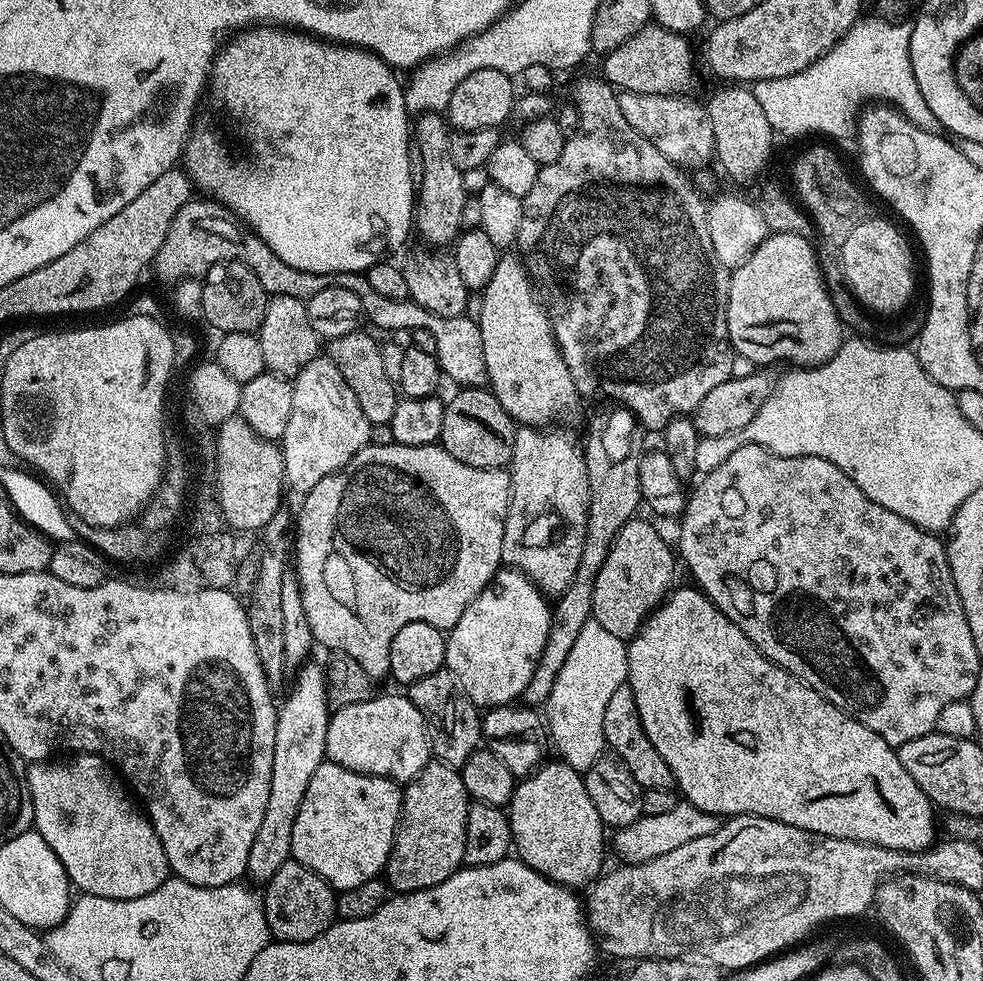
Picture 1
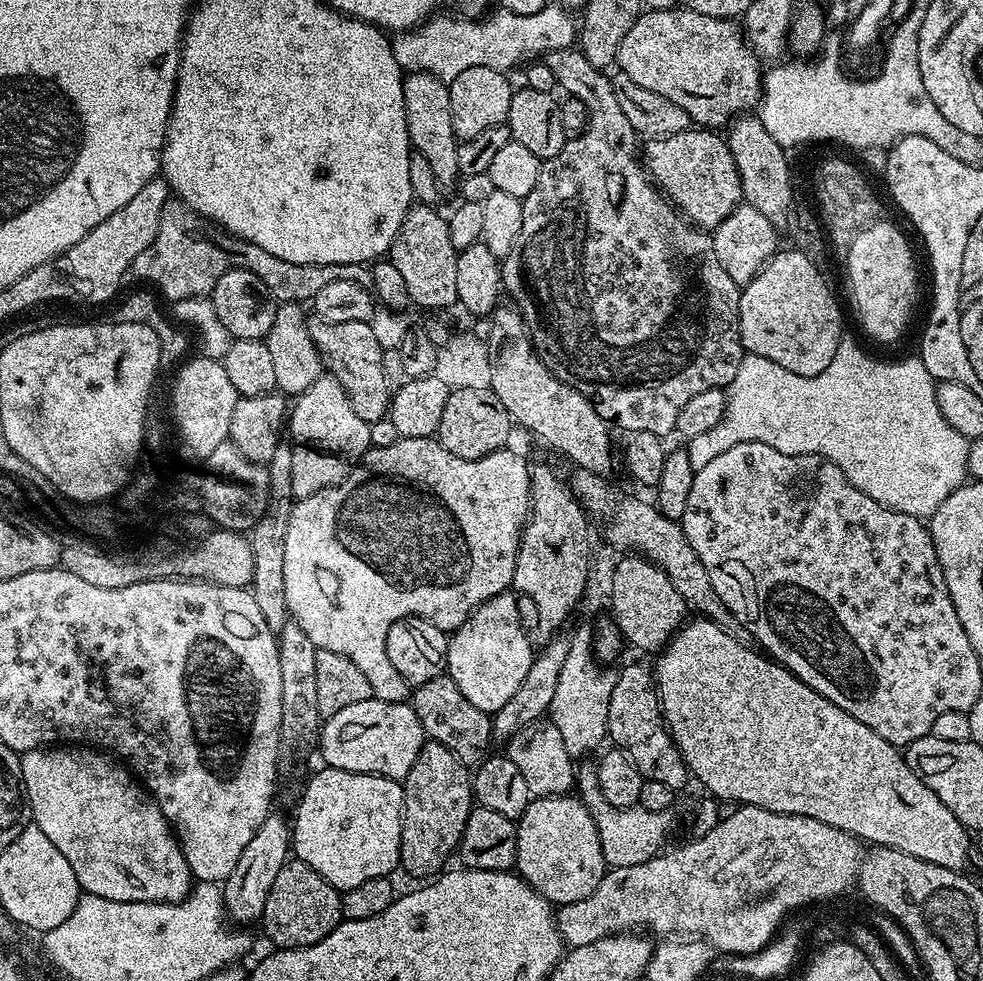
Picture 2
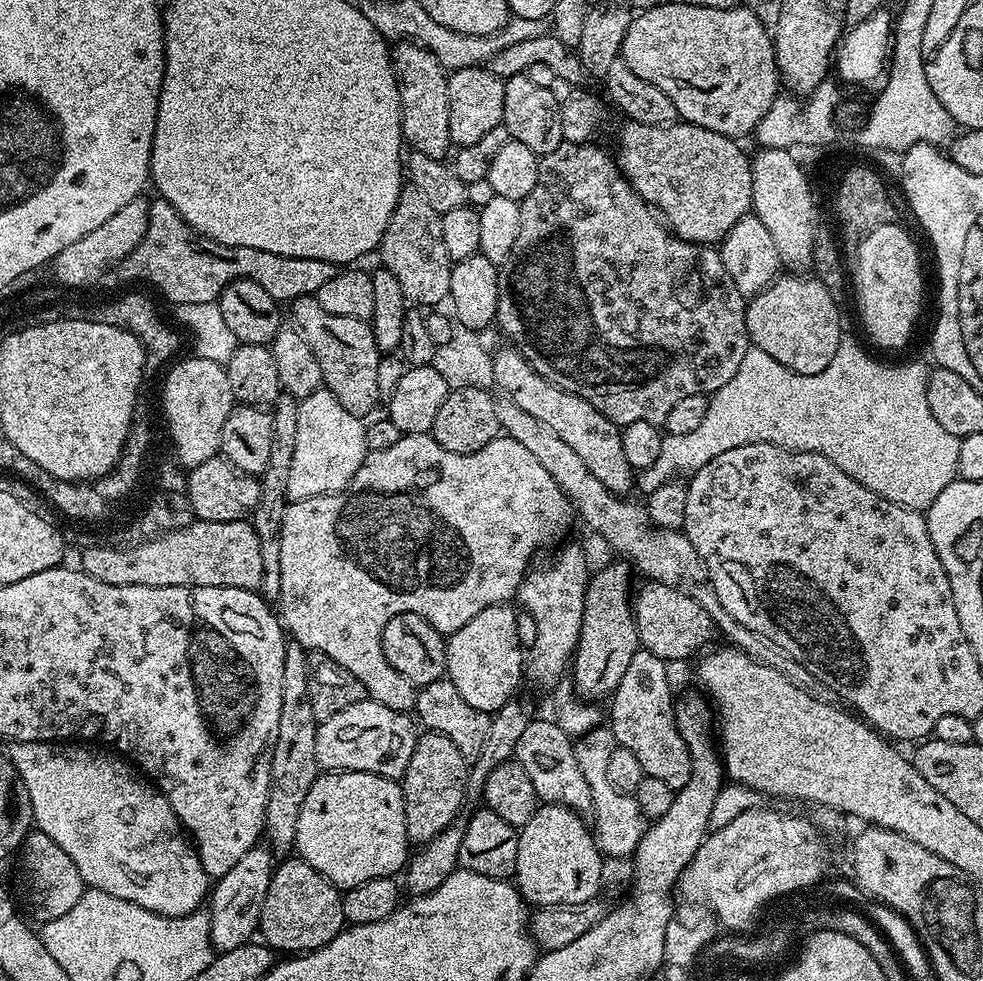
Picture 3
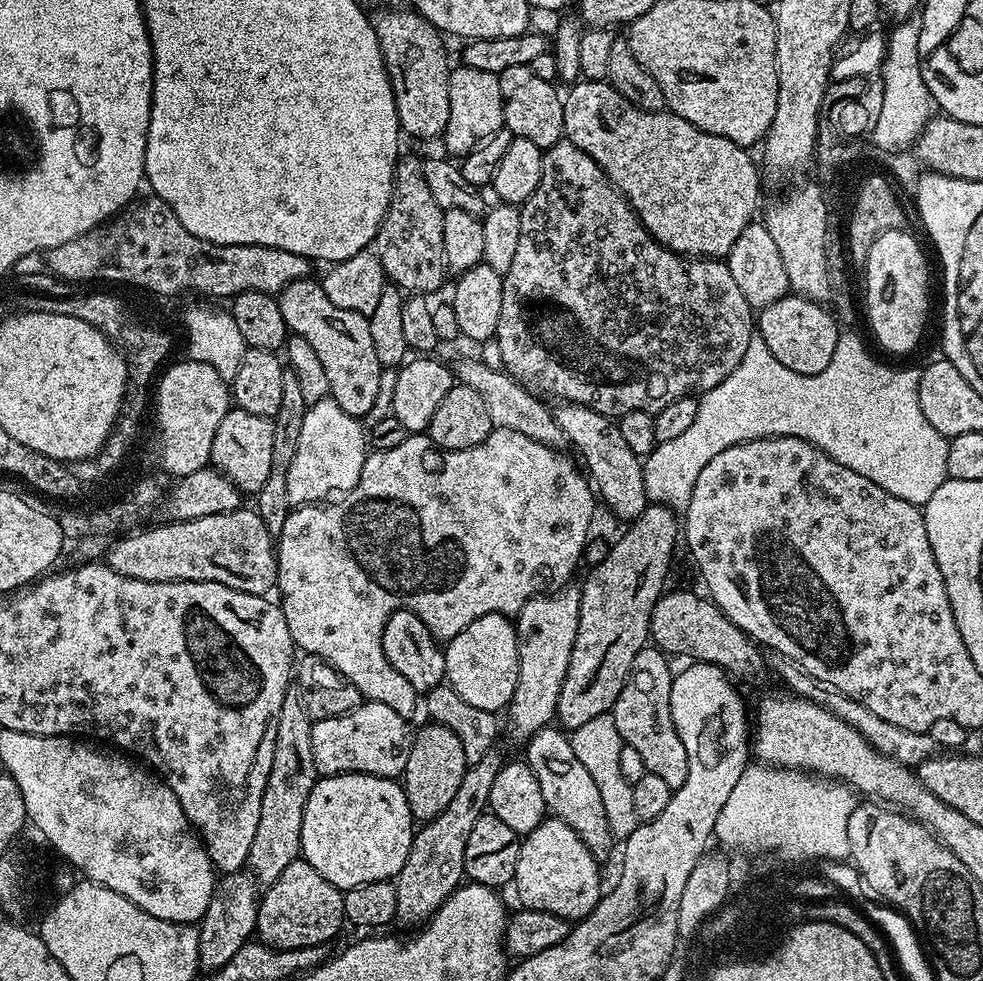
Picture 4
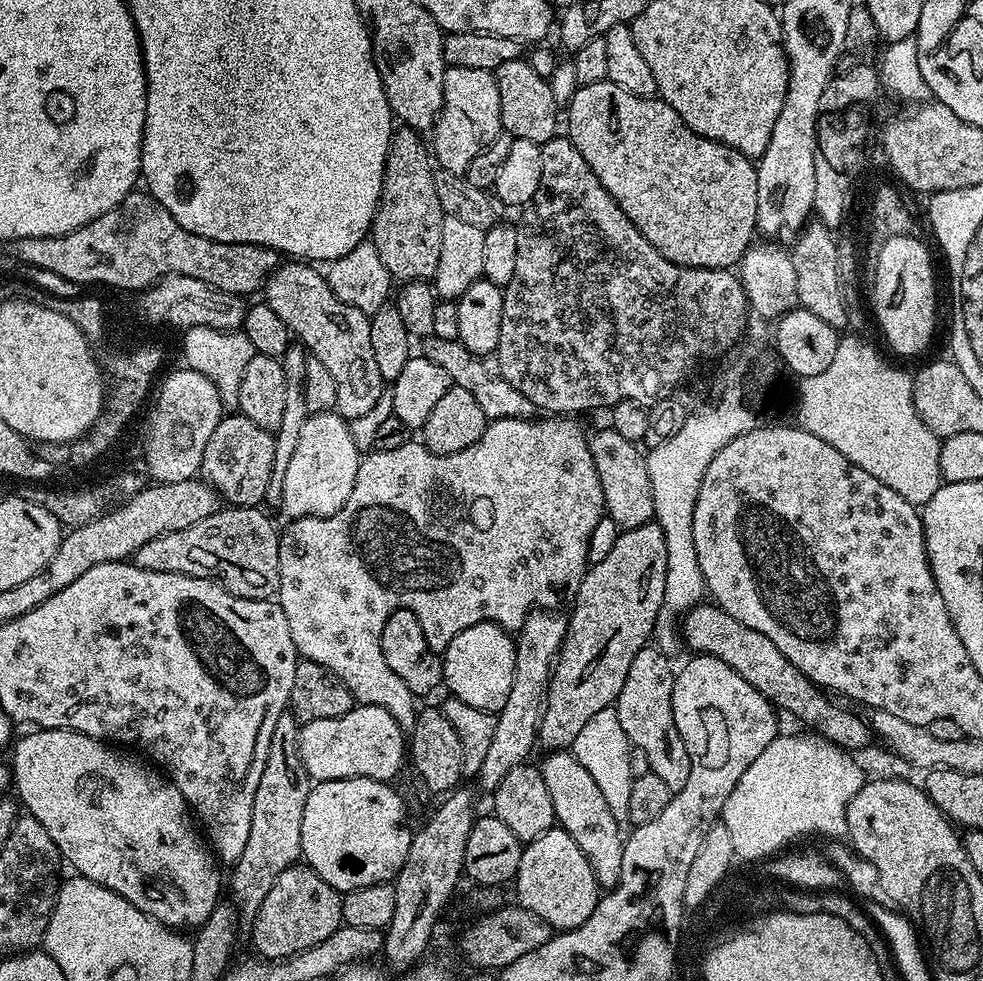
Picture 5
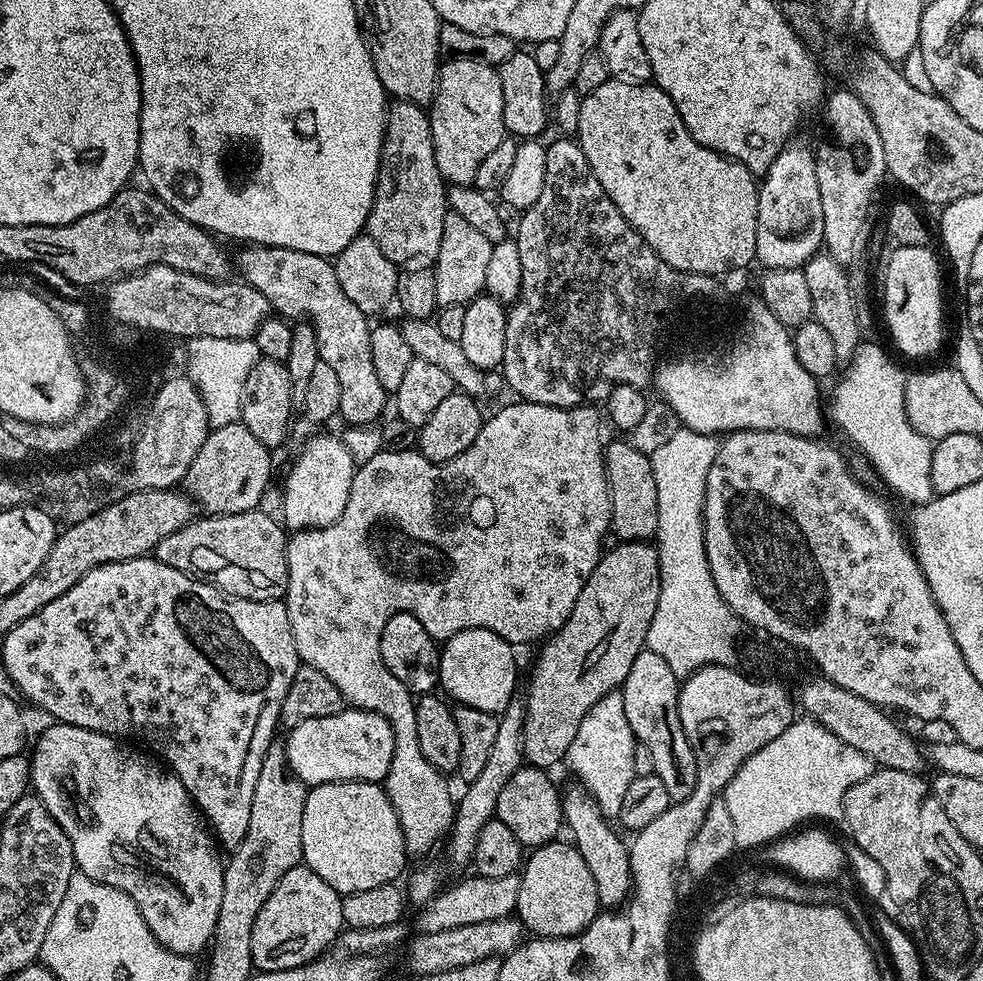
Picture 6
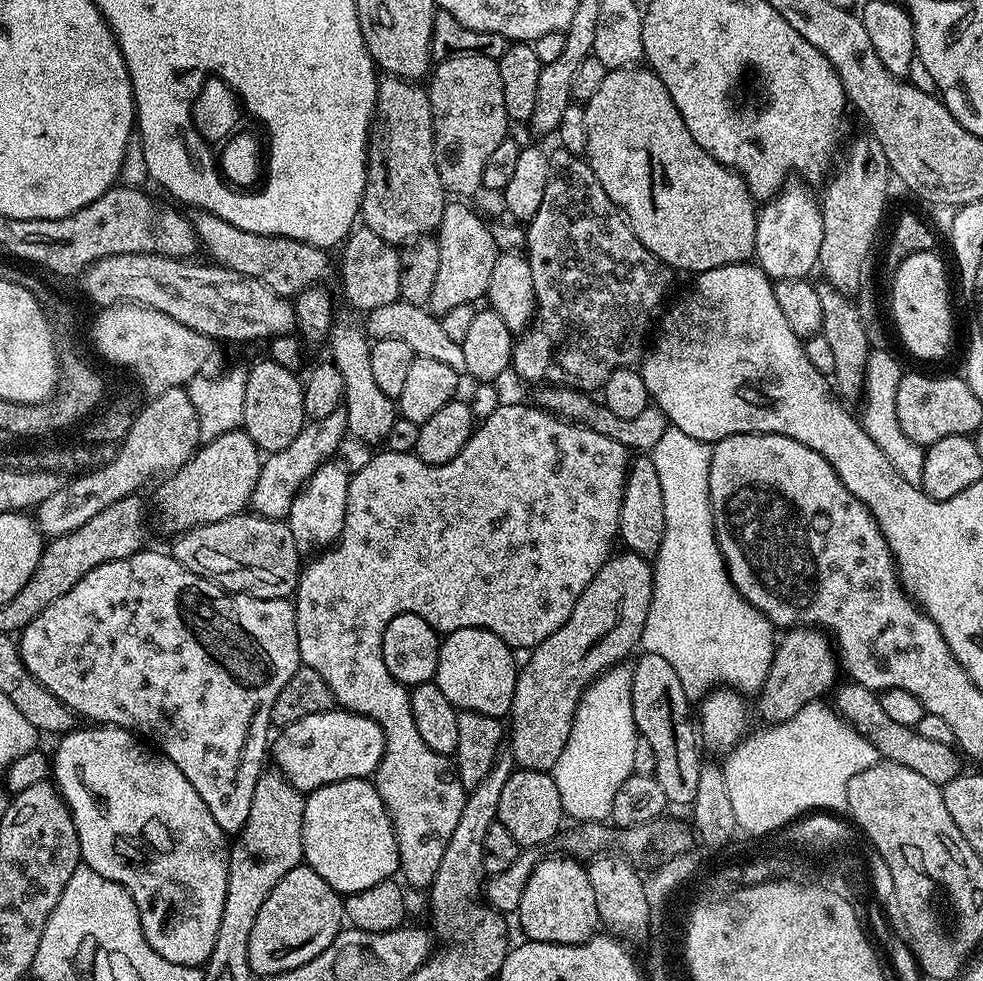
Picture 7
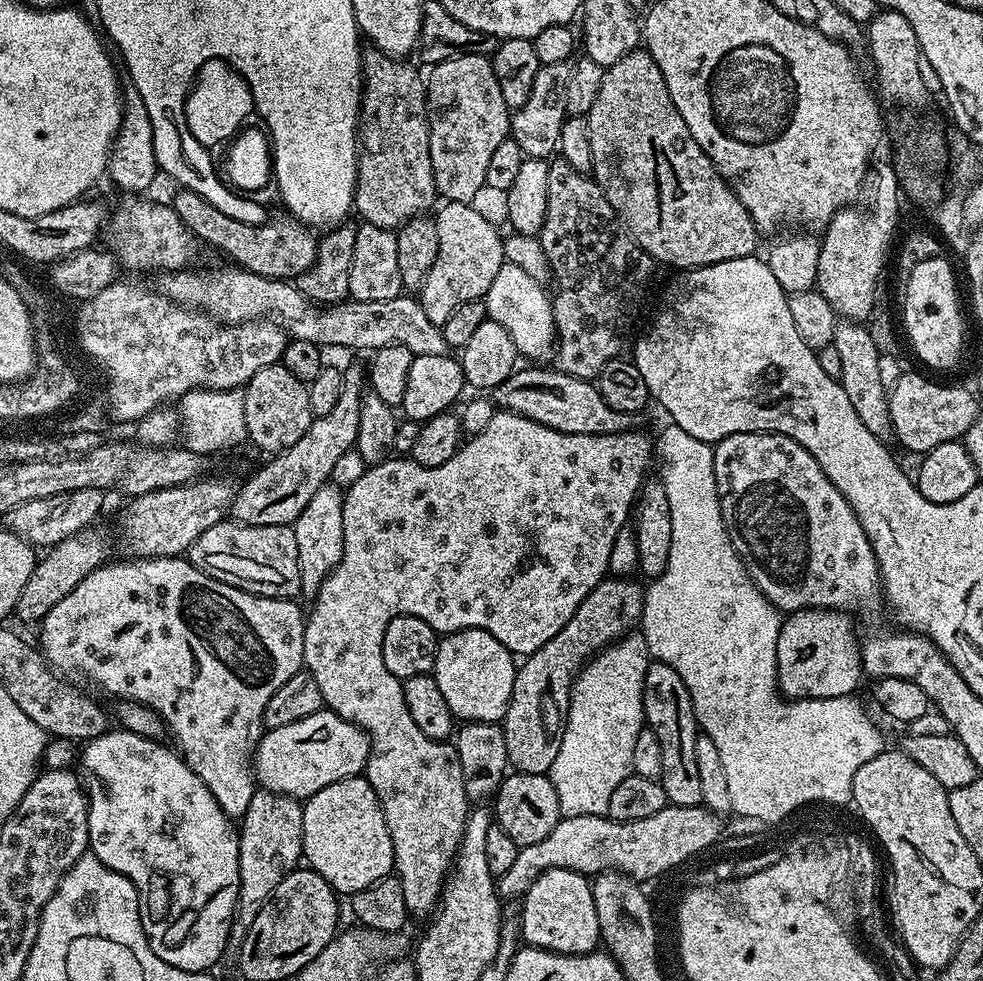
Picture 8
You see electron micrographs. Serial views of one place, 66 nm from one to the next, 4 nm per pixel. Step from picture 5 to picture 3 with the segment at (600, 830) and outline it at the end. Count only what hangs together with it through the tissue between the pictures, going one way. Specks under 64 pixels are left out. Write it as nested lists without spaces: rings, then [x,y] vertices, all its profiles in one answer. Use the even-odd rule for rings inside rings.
[[[533,718],[526,730],[522,730],[522,738],[518,738],[514,759],[526,770],[530,782],[534,782],[537,801],[562,804],[581,814],[591,813],[590,786],[586,783],[586,774],[582,774],[582,766],[578,766],[573,737],[564,733],[555,719]]]

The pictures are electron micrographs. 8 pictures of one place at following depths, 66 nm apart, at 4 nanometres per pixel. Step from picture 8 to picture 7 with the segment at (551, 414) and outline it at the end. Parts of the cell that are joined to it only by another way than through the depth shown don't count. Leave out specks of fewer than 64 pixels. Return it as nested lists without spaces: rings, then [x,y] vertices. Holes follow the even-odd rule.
[[[540,386],[535,389],[535,392],[535,403],[544,411],[573,424],[583,424],[584,427],[594,430],[598,434],[606,434],[606,438],[610,438],[614,442],[622,442],[622,446],[626,446],[636,454],[651,453],[652,448],[658,446],[662,434],[666,434],[666,430],[670,427],[668,415],[654,402],[649,402],[646,410],[642,410],[635,418],[618,418],[618,414],[610,411],[599,399],[593,398],[589,393],[579,392],[577,388]]]

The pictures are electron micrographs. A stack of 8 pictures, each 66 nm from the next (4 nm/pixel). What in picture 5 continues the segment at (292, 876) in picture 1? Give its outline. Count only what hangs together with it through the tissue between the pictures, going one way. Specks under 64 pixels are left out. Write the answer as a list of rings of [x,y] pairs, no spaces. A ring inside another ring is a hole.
[[[291,864],[286,870],[282,870],[282,874],[278,874],[274,890],[266,894],[266,902],[262,902],[256,919],[251,921],[255,955],[271,961],[286,960],[288,956],[298,955],[307,948],[325,941],[342,925],[341,899],[341,893],[331,888],[307,864]]]

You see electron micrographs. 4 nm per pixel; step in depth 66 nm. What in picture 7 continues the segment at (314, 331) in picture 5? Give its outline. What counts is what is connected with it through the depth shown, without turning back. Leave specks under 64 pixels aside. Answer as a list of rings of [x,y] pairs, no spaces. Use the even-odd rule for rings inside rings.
[[[197,211],[191,221],[203,251],[205,248],[219,267],[254,278],[270,286],[270,290],[274,290],[279,296],[295,298],[307,288],[324,282],[328,276],[329,253],[313,244],[298,242],[294,238],[250,234],[246,230],[238,230],[238,226],[230,226],[230,222],[209,212]],[[333,323],[330,331],[330,345],[332,344],[331,363],[338,366],[344,383],[344,403],[342,405],[348,422],[348,435],[358,438],[362,442],[373,446],[379,444],[392,432],[392,427],[398,424],[398,408],[394,401],[386,394],[382,394],[381,388],[374,383],[374,373],[370,370],[370,350],[372,344],[366,335],[365,329],[356,324]]]

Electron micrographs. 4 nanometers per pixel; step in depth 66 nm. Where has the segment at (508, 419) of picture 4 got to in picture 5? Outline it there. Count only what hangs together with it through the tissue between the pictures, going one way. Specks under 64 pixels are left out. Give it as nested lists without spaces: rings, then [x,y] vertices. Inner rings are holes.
[[[431,335],[423,344],[422,355],[437,366],[442,366],[442,370],[450,374],[455,387],[468,391],[478,401],[478,406],[482,406],[482,414],[486,414],[489,421],[502,418],[526,420],[537,415],[538,410],[532,405],[530,398],[526,398],[526,394],[514,390],[514,386],[510,386],[510,382],[503,380],[495,371],[488,372],[487,366],[484,365],[487,363],[470,350],[466,350],[466,346],[462,346],[459,340],[447,340]]]

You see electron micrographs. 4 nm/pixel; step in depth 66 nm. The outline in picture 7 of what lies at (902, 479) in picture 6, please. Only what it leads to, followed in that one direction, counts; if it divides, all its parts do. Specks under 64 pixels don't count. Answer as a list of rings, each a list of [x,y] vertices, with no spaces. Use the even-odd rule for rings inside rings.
[[[869,351],[868,354],[868,377],[864,383],[864,416],[862,423],[864,432],[874,438],[876,445],[890,458],[892,468],[902,474],[906,482],[919,485],[922,478],[922,466],[924,465],[925,449],[919,444],[910,442],[906,434],[902,434],[902,426],[898,422],[898,410],[896,409],[896,395],[898,394],[898,382],[902,375],[902,367],[892,357],[891,351]]]

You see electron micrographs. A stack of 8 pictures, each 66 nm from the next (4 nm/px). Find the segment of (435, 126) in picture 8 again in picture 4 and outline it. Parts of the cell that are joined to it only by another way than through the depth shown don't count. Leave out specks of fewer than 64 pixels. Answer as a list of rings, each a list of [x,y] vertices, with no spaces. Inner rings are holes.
[[[457,66],[448,73],[448,89],[450,118],[444,127],[442,143],[449,157],[463,158],[467,152],[473,152],[484,140],[489,140],[499,128],[504,127],[500,77],[494,72]]]

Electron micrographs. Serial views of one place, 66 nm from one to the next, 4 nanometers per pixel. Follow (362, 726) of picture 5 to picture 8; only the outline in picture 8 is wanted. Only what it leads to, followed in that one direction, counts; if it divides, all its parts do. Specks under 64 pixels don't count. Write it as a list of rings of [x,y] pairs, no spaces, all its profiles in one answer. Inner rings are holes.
[[[327,710],[318,714],[310,714],[310,718],[301,718],[299,722],[290,722],[290,726],[269,728],[263,733],[265,736],[255,741],[254,755],[250,764],[254,769],[254,780],[260,788],[277,792],[283,796],[292,796],[298,801],[305,801],[309,796],[318,794],[326,786],[334,782],[342,782],[351,776],[359,776],[368,767],[368,755],[372,749],[372,742],[368,734],[363,732],[357,724],[351,724],[346,718]]]

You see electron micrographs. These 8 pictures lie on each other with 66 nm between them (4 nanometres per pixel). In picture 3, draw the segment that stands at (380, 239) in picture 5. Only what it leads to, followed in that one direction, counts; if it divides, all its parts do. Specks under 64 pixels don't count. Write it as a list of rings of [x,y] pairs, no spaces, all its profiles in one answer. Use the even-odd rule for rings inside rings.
[[[404,186],[400,189],[400,197],[398,202],[394,206],[394,214],[390,214],[390,222],[386,226],[386,234],[380,240],[380,246],[378,249],[378,257],[380,256],[379,263],[386,270],[390,270],[390,274],[394,274],[394,278],[398,278],[398,282],[402,285],[404,291],[405,301],[411,302],[412,300],[416,304],[432,304],[428,306],[440,306],[448,300],[448,291],[450,290],[450,274],[452,273],[453,260],[446,254],[446,242],[442,242],[442,222],[440,221],[441,215],[437,213],[430,203],[426,202],[424,194],[420,193],[416,187]]]

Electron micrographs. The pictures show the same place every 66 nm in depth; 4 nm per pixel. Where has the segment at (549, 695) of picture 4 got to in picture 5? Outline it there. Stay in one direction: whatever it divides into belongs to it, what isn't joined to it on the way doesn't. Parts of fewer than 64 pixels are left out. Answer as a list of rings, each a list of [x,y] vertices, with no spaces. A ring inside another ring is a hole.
[[[534,610],[514,636],[516,657],[514,658],[514,682],[506,697],[506,706],[495,713],[494,738],[482,762],[478,777],[480,788],[485,794],[495,792],[498,782],[514,770],[514,766],[525,763],[538,744],[540,719],[544,713],[544,699],[548,696],[548,683],[552,677],[552,665],[560,652],[568,633],[568,616],[556,610]]]

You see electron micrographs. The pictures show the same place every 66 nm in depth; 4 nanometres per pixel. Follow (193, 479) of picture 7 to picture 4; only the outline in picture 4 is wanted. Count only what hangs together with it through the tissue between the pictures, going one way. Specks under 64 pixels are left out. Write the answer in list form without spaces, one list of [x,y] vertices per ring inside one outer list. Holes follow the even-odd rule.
[[[233,407],[222,418],[218,434],[214,434],[211,467],[226,476],[235,488],[244,494],[255,494],[262,490],[266,477],[270,475],[270,457],[274,455],[274,423],[269,417],[250,414]]]

